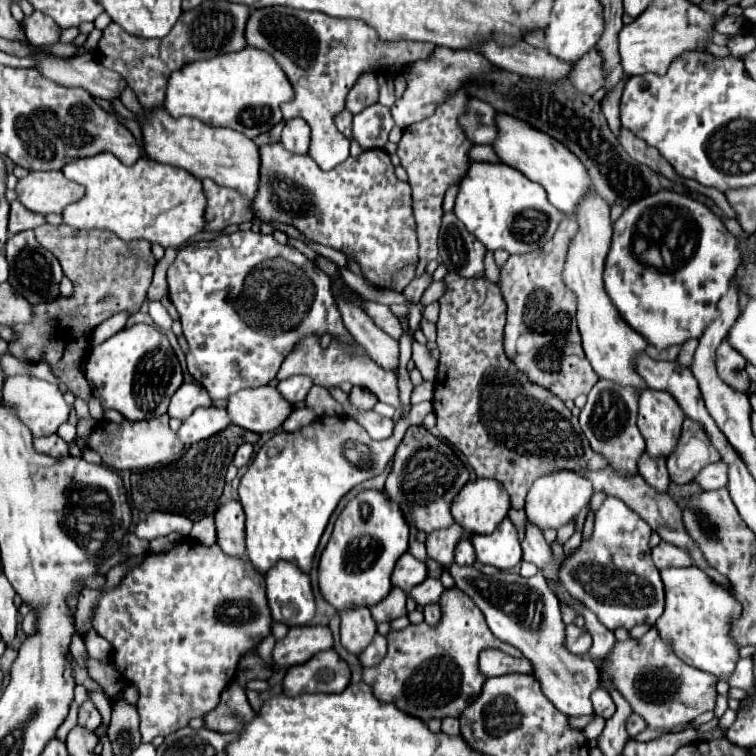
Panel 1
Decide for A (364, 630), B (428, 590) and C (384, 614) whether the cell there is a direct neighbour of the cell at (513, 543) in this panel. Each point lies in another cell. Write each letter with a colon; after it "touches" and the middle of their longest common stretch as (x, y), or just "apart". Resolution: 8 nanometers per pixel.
A: apart
B: apart
C: apart

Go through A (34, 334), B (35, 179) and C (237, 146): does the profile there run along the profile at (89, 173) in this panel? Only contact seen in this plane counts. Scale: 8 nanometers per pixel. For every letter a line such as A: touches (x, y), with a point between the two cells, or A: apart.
A: touches (107, 230)
B: touches (73, 182)
C: touches (175, 166)

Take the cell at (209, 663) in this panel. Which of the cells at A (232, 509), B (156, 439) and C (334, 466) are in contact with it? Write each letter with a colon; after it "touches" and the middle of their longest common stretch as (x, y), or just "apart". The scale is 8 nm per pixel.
A: touches (229, 554)
B: apart
C: touches (254, 566)

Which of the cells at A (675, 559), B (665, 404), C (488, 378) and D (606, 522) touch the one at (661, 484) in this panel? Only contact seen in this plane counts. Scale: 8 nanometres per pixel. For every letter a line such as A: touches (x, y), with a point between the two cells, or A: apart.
A: apart
B: touches (652, 458)
C: touches (651, 486)
D: apart

